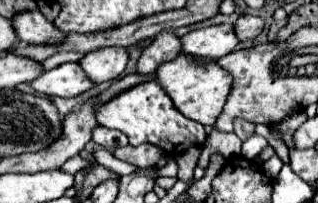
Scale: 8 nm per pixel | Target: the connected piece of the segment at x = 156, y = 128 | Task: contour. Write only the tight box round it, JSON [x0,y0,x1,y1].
[97,81,207,157]

